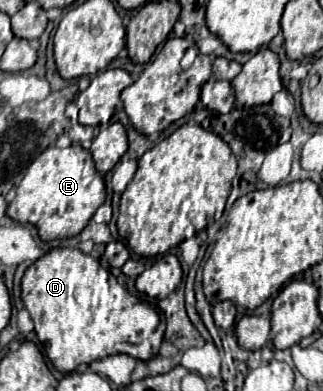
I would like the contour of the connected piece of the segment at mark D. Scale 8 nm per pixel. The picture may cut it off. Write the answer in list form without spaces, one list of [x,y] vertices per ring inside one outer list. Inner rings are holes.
[[[56,247],[34,261],[22,277],[22,301],[52,365],[70,373],[80,363],[126,353],[148,361],[162,345],[162,317],[156,307],[128,293],[98,259],[74,247]]]

